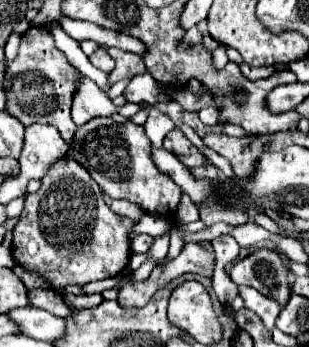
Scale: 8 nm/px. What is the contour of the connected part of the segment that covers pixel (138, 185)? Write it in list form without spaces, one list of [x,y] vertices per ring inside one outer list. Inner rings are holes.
[[[94,118],[78,128],[70,154],[90,172],[108,196],[134,202],[150,216],[168,216],[174,220],[182,190],[154,166],[150,150],[152,144],[144,132],[144,126],[136,126],[132,122],[118,124],[112,118]]]

